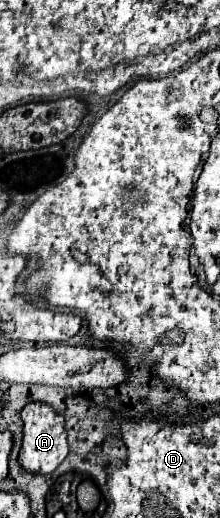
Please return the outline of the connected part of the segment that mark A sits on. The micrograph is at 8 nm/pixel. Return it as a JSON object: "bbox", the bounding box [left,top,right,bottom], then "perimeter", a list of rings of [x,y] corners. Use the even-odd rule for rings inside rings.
{"bbox":[18,403,68,475],"perimeter":[[[28,403],[22,409],[22,423],[24,423],[24,437],[22,437],[22,449],[18,455],[18,463],[30,473],[42,473],[42,475],[54,473],[56,467],[68,455],[66,429],[64,429],[62,415],[58,415],[50,405]]]}

